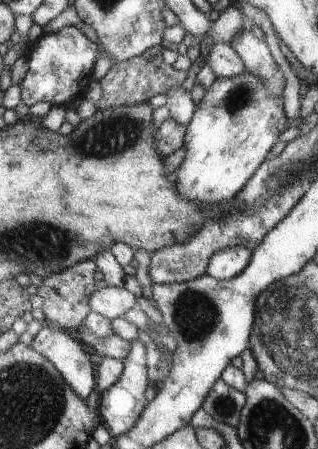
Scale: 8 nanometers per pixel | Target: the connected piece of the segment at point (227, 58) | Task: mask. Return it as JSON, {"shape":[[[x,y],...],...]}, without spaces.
{"shape":[[[215,42],[207,52],[207,63],[217,77],[235,78],[246,71],[239,52],[230,43]]]}

